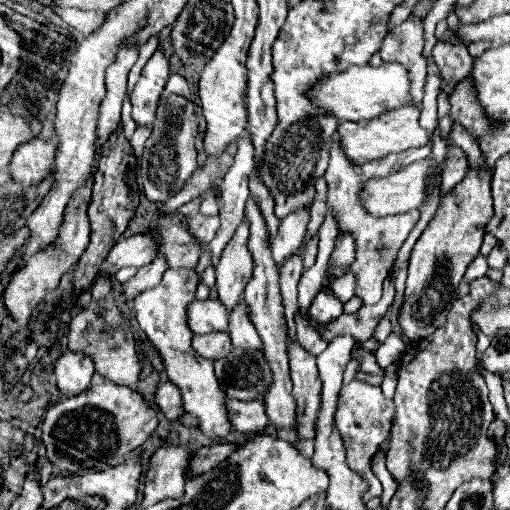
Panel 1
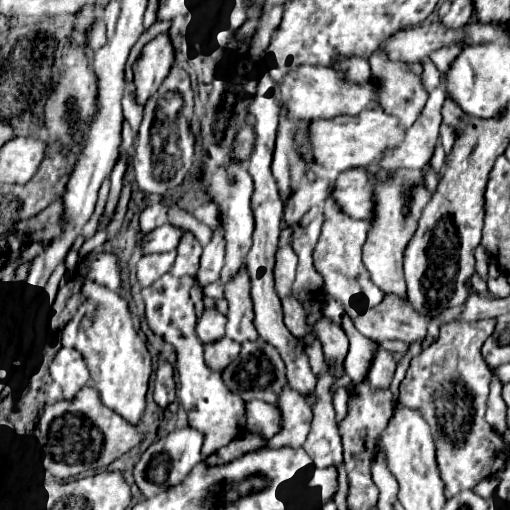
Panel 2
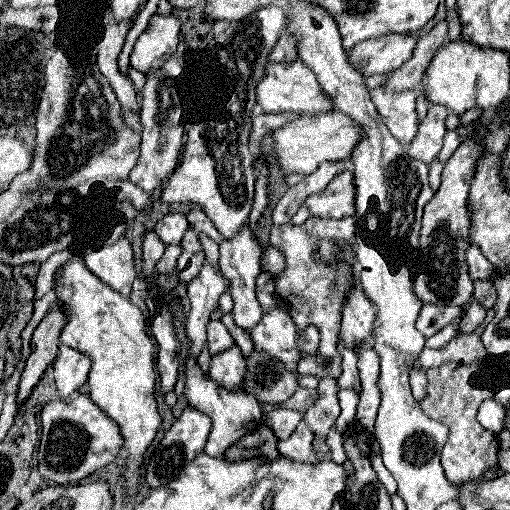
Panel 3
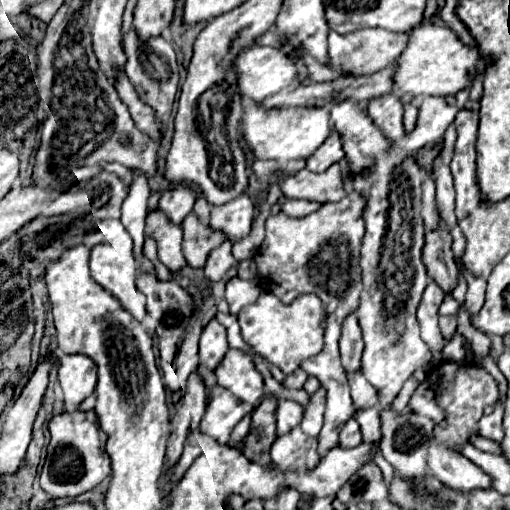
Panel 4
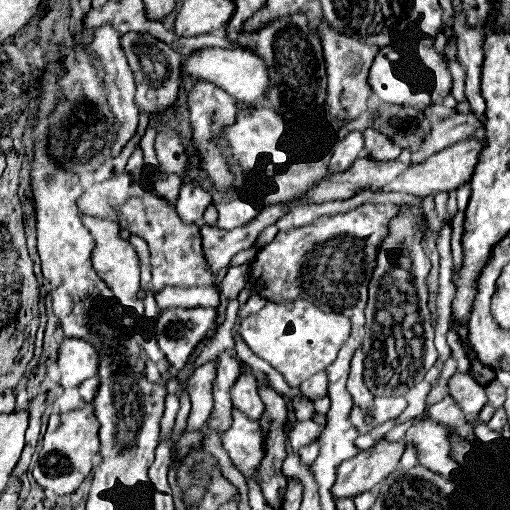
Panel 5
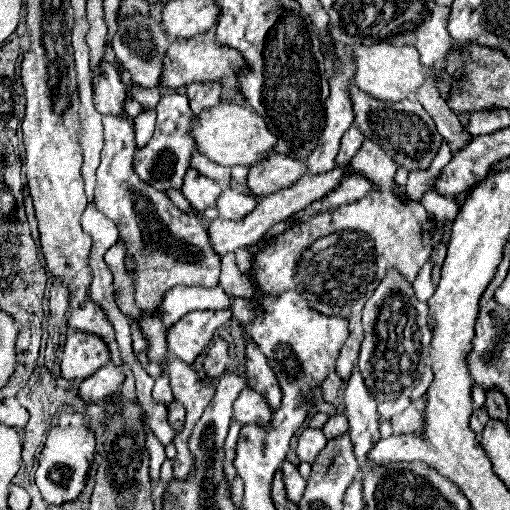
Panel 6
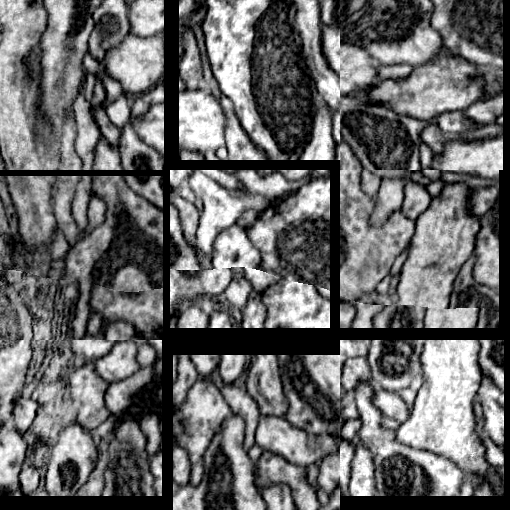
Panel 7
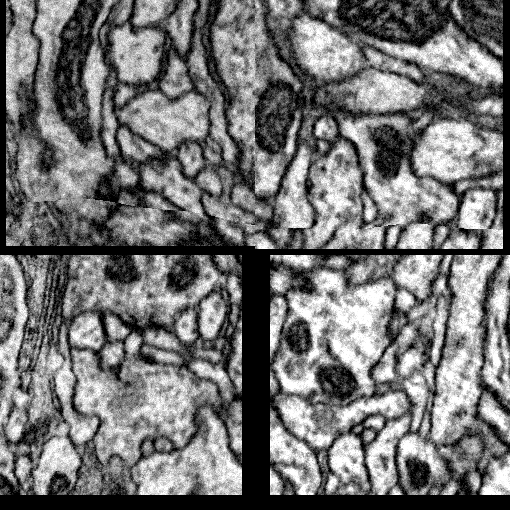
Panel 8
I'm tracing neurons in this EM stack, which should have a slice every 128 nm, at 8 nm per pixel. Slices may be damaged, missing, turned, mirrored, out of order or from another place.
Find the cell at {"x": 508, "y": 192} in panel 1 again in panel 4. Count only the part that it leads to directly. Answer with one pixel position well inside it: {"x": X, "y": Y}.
{"x": 492, "y": 231}

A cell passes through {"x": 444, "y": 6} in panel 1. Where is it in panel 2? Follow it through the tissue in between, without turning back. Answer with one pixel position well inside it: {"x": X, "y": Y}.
{"x": 431, "y": 76}

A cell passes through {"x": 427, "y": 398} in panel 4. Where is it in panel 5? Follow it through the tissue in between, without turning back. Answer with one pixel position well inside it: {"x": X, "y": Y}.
{"x": 385, "y": 408}

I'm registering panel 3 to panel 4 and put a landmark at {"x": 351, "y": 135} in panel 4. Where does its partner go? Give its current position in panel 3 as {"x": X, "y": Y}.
{"x": 356, "y": 147}

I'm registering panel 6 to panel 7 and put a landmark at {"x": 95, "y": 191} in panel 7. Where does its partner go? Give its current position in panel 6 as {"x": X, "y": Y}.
{"x": 118, "y": 187}

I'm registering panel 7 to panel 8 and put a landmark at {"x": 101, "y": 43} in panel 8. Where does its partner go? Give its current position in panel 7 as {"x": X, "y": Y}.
{"x": 86, "y": 52}

